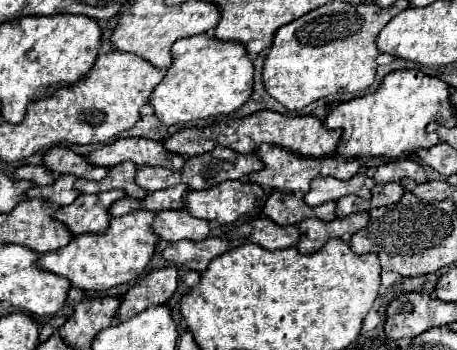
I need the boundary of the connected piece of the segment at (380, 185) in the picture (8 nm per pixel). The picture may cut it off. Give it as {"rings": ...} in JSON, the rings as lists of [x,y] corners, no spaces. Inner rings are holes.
{"rings":[[[404,159],[404,161],[390,161],[390,163],[384,163],[376,169],[374,173],[374,193],[380,193],[384,189],[386,183],[390,181],[400,181],[404,177],[412,177],[414,175],[414,163],[410,159]]]}

